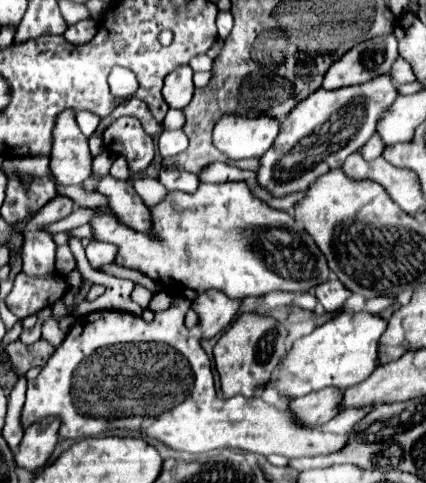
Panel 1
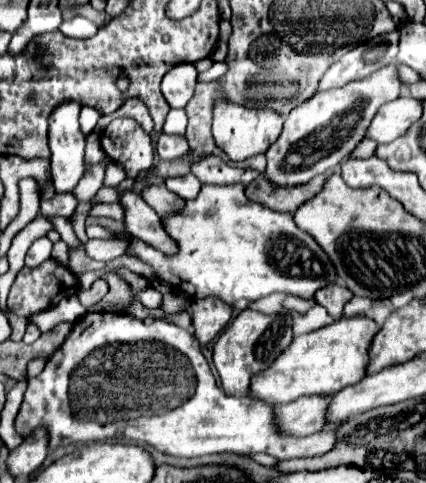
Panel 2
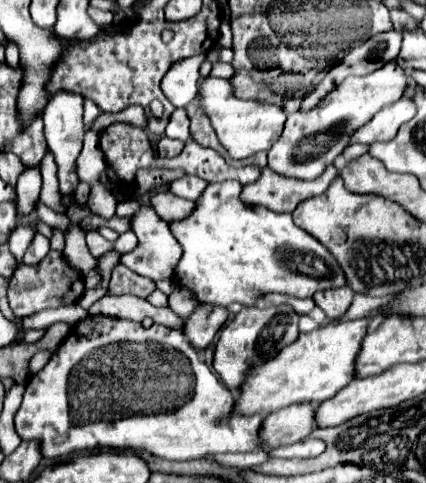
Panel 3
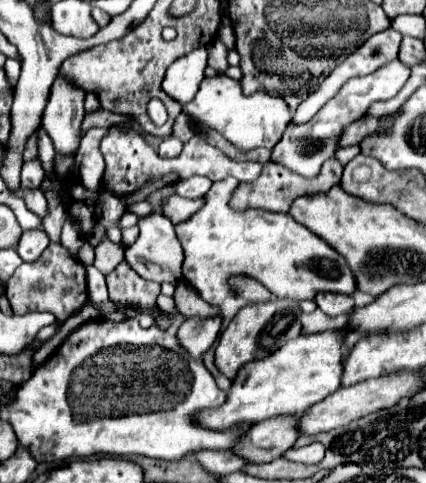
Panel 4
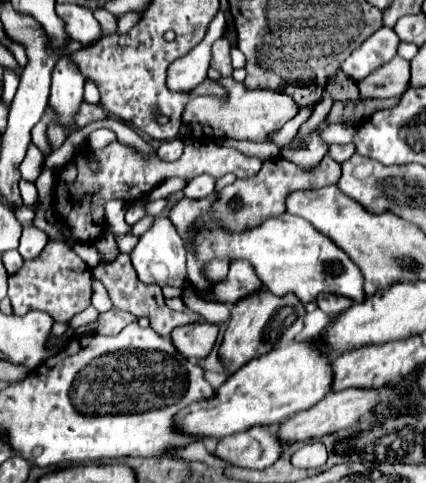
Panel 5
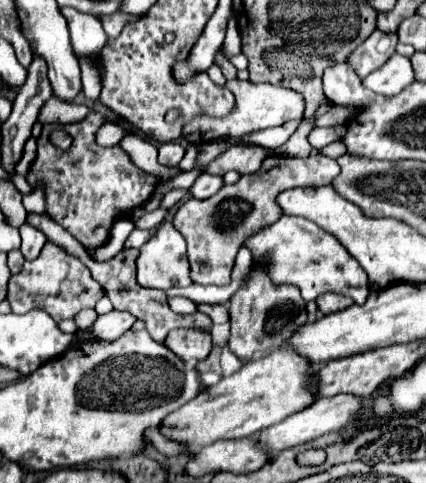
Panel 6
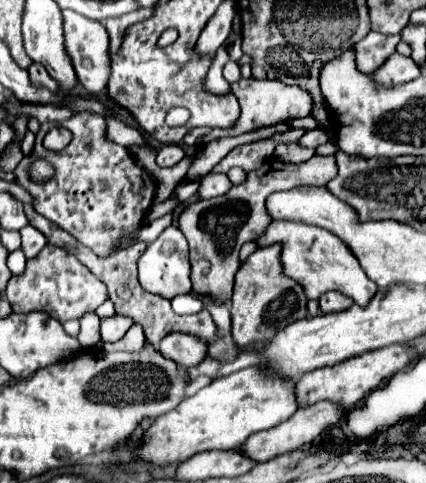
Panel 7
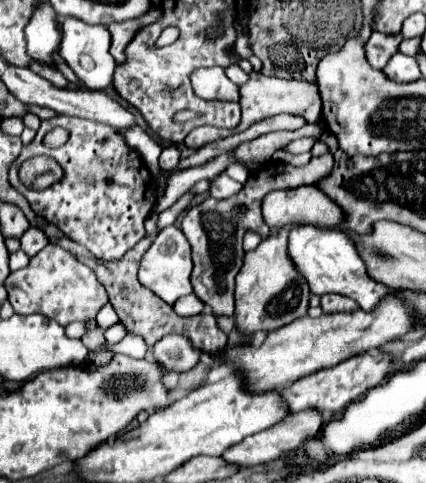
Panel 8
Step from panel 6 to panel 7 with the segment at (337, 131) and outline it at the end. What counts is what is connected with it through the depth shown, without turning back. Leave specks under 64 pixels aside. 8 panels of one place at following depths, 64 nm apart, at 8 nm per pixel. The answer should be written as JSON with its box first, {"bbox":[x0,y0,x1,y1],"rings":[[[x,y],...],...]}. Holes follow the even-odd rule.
{"bbox":[298,128,330,148],"rings":[[[316,128],[316,130],[306,132],[306,134],[300,138],[300,142],[298,142],[298,144],[300,144],[302,148],[316,148],[316,146],[320,146],[320,144],[328,142],[328,138],[330,138],[330,134],[328,134],[326,130]]]}

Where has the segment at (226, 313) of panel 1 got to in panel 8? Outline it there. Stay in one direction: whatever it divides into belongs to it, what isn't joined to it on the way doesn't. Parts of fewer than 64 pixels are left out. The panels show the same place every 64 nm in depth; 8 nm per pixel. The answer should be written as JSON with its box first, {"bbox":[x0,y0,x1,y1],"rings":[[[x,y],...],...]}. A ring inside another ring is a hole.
{"bbox":[150,334,202,372],"rings":[[[168,334],[150,348],[152,360],[158,362],[166,372],[188,372],[192,370],[202,356],[202,350],[192,348],[190,340],[178,334]]]}

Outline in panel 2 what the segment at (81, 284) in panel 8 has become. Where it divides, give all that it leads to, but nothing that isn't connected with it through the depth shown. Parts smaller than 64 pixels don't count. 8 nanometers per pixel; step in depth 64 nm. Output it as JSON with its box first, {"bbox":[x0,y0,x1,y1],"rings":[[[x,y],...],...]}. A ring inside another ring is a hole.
{"bbox":[8,258,78,316],"rings":[[[54,258],[46,260],[42,266],[38,268],[28,268],[24,266],[16,280],[14,280],[14,290],[10,290],[8,294],[8,310],[14,312],[16,316],[32,316],[48,306],[56,306],[64,296],[72,296],[78,290],[78,278],[62,264],[58,264]]]}

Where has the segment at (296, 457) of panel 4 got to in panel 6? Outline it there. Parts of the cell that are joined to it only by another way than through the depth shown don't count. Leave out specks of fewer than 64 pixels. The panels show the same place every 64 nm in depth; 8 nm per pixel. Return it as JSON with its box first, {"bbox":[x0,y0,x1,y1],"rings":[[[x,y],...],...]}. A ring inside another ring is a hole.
{"bbox":[298,450,326,466],"rings":[[[308,450],[308,452],[304,452],[304,454],[298,456],[298,462],[300,464],[312,464],[312,466],[316,466],[316,464],[322,464],[324,458],[326,456],[324,456],[322,450]]]}

